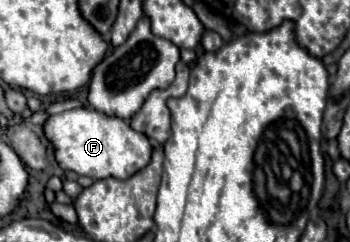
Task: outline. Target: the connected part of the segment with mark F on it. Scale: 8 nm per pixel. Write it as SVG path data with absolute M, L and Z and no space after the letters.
M88 106L48 116L44 122L44 136L52 144L54 158L62 170L72 170L94 180L110 176L130 178L134 172L142 170L152 156L152 144L142 132L132 130L130 124L120 118L104 116Z

